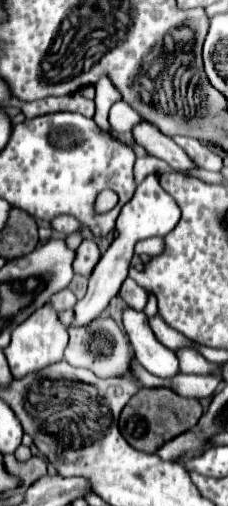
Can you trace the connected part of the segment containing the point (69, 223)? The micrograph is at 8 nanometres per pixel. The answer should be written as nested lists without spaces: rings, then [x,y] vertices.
[[[58,216],[52,220],[52,228],[64,236],[80,230],[80,222],[74,216]]]

